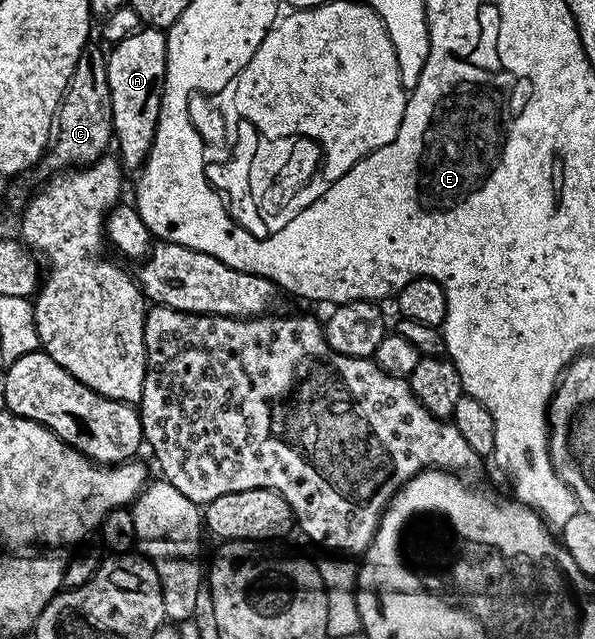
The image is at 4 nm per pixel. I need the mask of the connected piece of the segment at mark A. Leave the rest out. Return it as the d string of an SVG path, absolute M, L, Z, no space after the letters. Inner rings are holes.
M155 28L135 30L130 36L126 36L126 40L115 43L107 51L114 142L117 147L120 145L118 157L125 171L139 171L148 159L150 144L154 140L158 124L160 97L164 91L167 51L165 31Z

